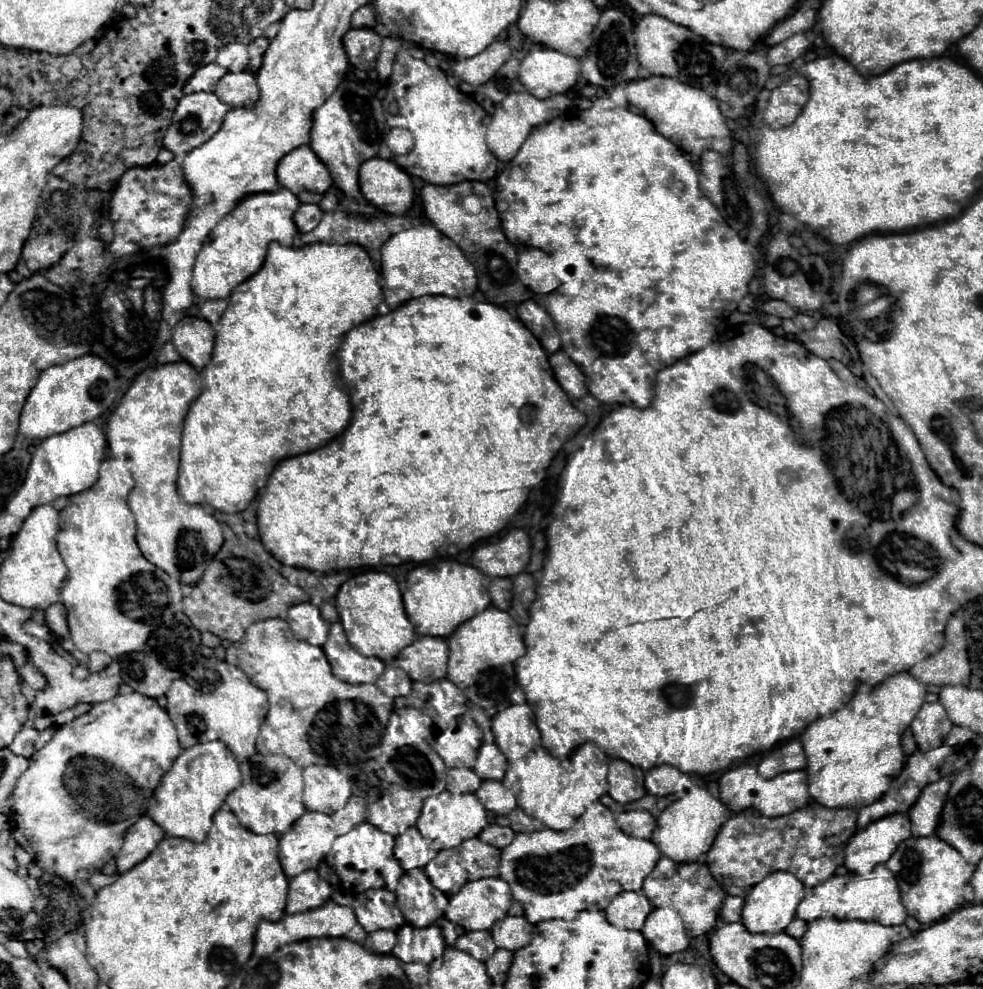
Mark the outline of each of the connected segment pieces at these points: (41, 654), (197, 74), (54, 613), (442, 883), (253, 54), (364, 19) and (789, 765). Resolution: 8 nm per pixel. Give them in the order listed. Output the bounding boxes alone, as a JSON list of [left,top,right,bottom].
[[29,642,119,716],[183,62,225,94],[45,602,67,638],[423,838,499,896],[247,38,267,72],[351,6,375,28],[759,740,807,778]]

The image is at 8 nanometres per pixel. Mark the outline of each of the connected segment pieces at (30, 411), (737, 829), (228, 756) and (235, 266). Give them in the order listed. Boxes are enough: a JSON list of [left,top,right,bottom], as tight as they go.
[[19,356,117,440],[707,802,857,898],[147,740,241,842],[191,188,299,300]]

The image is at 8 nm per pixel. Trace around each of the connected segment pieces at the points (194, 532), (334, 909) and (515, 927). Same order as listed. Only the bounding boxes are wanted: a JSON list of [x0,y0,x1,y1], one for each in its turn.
[[107,362,223,584],[255,900,367,956],[491,914,533,952]]

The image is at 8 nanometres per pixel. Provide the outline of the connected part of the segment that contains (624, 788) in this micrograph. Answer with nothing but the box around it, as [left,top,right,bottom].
[607,760,645,804]

